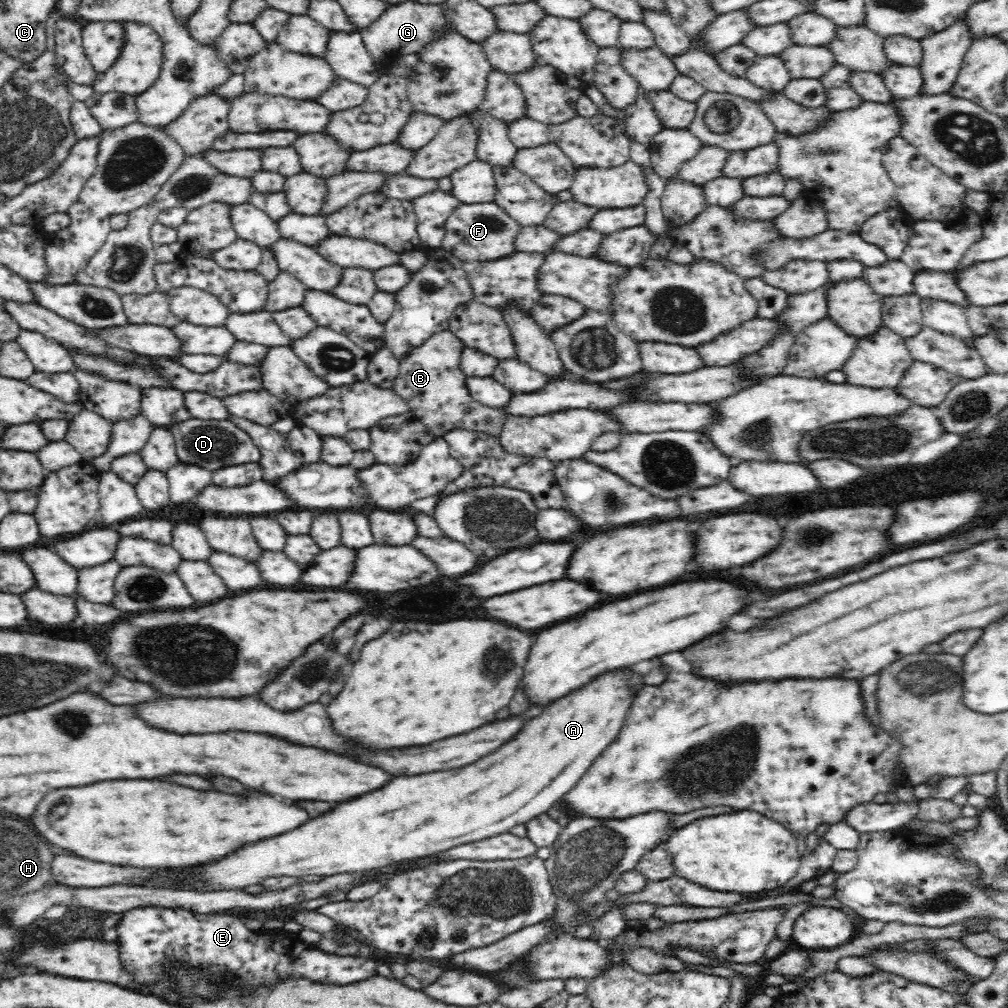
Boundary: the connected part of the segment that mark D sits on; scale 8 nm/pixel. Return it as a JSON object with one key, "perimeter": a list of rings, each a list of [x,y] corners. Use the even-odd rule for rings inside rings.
{"perimeter":[[[189,418],[182,424],[169,426],[168,429],[175,439],[180,463],[190,463],[214,472],[228,465],[258,463],[261,457],[258,447],[251,440],[249,434],[236,428],[230,419],[226,419],[224,422],[214,422],[214,420]]]}

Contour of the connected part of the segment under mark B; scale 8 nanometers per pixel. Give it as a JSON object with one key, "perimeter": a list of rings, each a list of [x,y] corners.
{"perimeter":[[[449,329],[433,334],[424,344],[414,346],[399,358],[399,373],[391,388],[411,408],[411,414],[420,419],[436,437],[454,429],[473,430],[498,437],[506,414],[492,407],[485,407],[472,398],[466,388],[460,358],[465,349],[463,342]]]}

